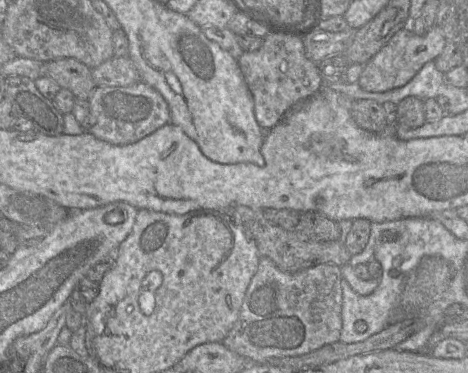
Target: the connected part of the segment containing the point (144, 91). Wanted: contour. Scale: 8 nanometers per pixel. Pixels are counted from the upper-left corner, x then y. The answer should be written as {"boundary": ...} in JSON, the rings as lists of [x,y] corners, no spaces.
{"boundary":[[[144,82],[126,87],[96,87],[88,99],[90,114],[85,129],[97,139],[124,146],[138,142],[170,122],[171,113],[164,97]]]}

